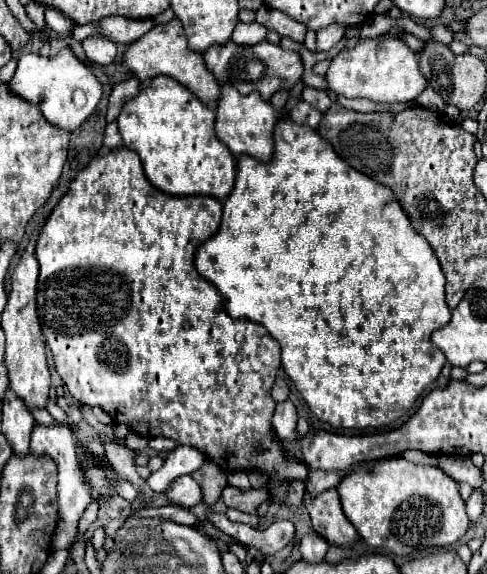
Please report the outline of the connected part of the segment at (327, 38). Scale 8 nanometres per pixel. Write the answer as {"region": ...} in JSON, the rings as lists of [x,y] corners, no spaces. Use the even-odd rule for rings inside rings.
{"region":[[[329,25],[321,31],[317,31],[317,49],[329,51],[335,43],[339,43],[345,37],[345,31],[347,31],[345,25]]]}

